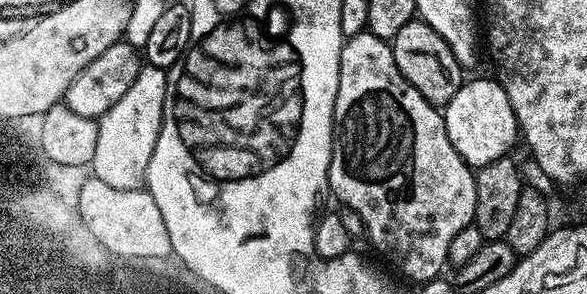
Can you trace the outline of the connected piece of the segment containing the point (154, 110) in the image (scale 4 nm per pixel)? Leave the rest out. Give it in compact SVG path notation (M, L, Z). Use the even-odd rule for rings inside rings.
M148 63L142 64L139 75L135 75L135 83L127 87L127 95L108 109L97 121L99 140L95 142L95 155L91 162L92 176L98 177L107 187L115 187L119 191L135 191L145 185L147 167L151 163L151 155L155 151L155 143L159 139L161 120L163 119L163 103L167 95L166 70Z

